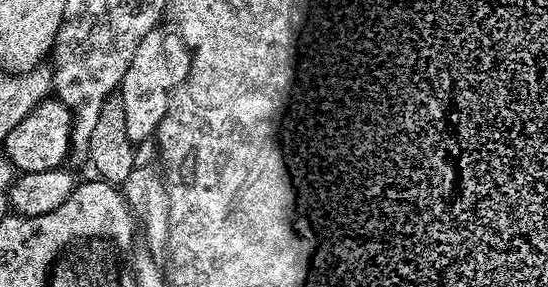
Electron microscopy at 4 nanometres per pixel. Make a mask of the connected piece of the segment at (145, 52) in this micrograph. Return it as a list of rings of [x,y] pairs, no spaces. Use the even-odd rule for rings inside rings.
[[[156,28],[145,36],[145,40],[141,40],[141,44],[137,44],[137,52],[133,52],[133,60],[129,68],[125,68],[123,83],[117,91],[125,104],[125,136],[131,143],[140,144],[146,138],[147,141],[154,139],[155,130],[169,108],[171,92],[176,85],[175,70],[167,55],[167,38],[162,34],[162,29]]]

